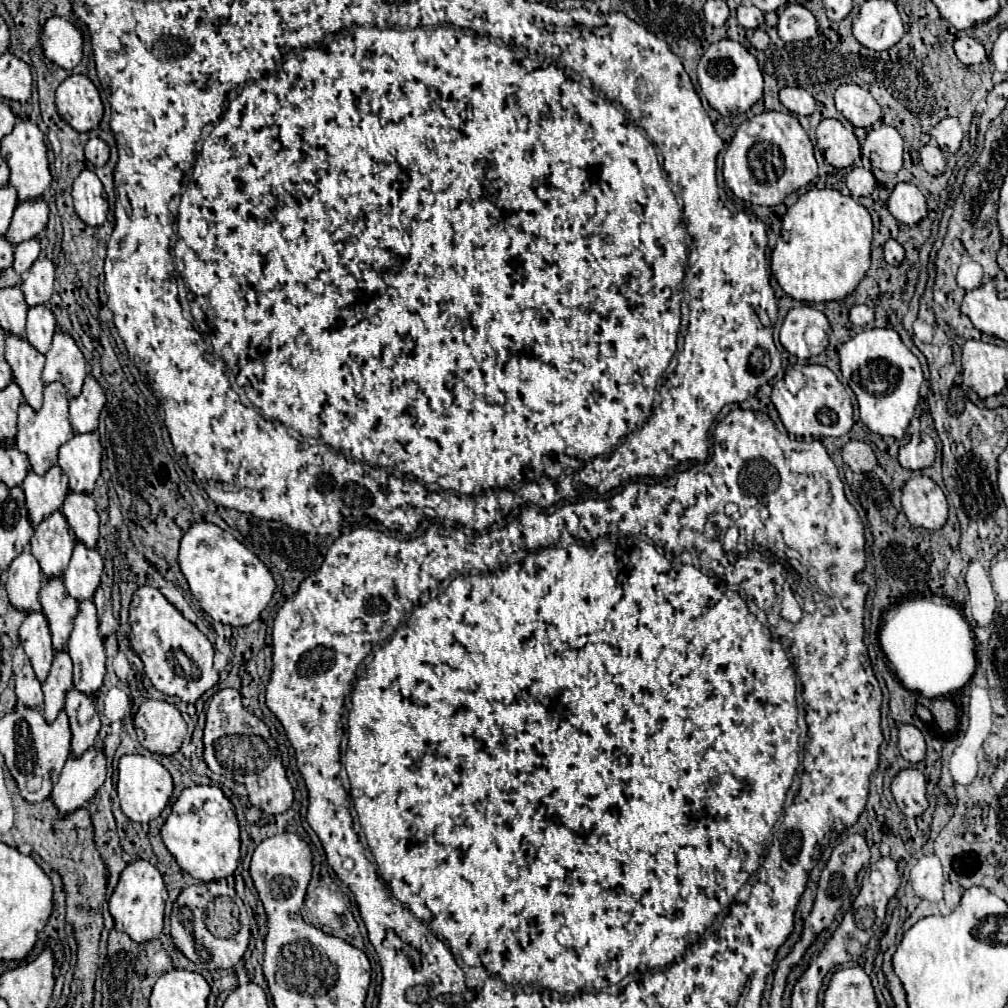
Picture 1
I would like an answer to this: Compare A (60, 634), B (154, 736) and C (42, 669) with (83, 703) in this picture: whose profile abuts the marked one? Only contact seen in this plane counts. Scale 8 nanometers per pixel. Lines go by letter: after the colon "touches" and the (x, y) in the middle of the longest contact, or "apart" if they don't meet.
A: apart
B: apart
C: apart

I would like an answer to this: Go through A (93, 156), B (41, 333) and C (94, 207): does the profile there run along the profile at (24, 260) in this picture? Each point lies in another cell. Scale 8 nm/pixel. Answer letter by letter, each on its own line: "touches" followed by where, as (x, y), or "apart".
A: apart
B: apart
C: apart

